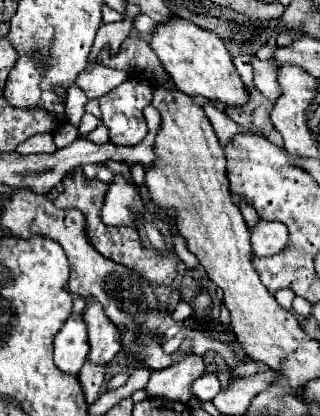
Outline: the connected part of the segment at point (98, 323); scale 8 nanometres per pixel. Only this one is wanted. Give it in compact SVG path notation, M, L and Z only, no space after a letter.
M85 299L87 307L83 313L83 321L87 325L89 333L89 359L93 363L109 363L123 347L121 339L121 329L109 319L105 319L105 311L97 299Z

